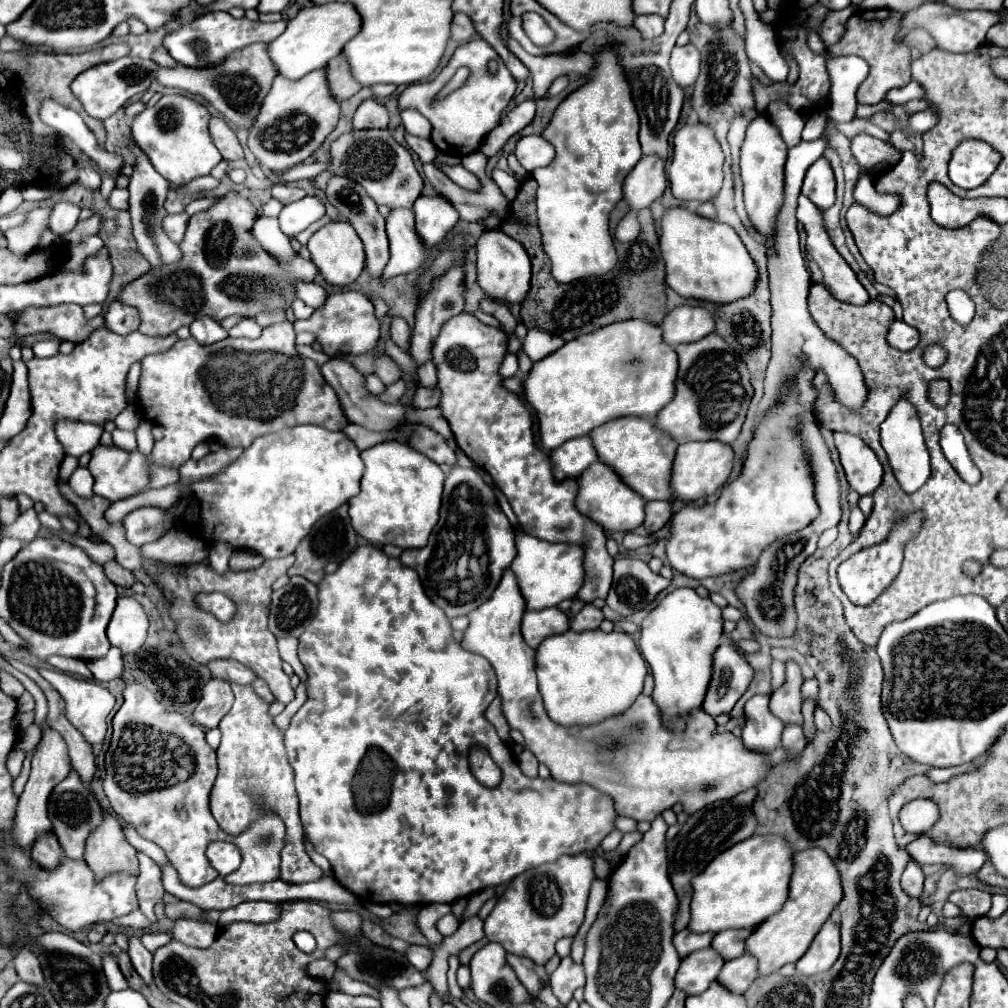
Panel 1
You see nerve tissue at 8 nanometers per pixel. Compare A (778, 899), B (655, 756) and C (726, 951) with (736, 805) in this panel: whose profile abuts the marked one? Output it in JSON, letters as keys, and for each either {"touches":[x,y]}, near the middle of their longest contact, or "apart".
{"A":{"touches":[703,870]},"B":{"touches":[721,799]},"C":"apart"}

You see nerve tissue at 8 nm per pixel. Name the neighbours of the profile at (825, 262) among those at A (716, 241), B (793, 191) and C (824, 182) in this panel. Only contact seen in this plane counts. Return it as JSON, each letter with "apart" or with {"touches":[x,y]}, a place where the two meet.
{"A":"apart","B":{"touches":[808,268]},"C":{"touches":[812,202]}}

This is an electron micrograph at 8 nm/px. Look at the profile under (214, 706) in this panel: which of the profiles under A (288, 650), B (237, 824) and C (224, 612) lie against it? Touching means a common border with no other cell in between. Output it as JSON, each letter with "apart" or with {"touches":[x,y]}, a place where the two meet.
{"A":"apart","B":{"touches":[231,705]},"C":"apart"}

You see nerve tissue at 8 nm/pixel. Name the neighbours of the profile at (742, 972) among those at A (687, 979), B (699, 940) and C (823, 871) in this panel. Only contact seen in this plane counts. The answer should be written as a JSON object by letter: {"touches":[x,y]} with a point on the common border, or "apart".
{"A":{"touches":[720,970]},"B":"apart","C":{"touches":[756,960]}}

